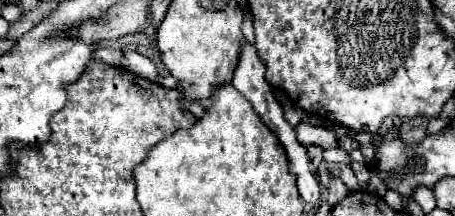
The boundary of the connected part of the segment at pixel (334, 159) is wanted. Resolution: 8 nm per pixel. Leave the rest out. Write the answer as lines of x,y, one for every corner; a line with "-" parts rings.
335,148
335,150
325,150
325,152
323,152
323,158
325,158
325,162
331,162
331,164
351,164
351,162
353,162
351,156
349,156
347,152
339,150
339,148

